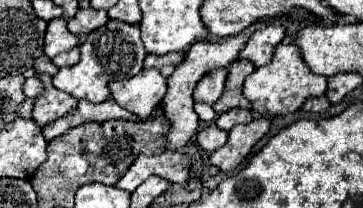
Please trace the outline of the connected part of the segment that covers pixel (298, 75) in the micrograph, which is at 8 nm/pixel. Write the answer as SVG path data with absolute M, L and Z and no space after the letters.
M279 43L273 61L269 65L255 69L243 83L243 95L251 101L253 111L267 117L295 113L305 103L307 97L321 97L325 95L325 89L327 89L327 79L323 75L311 73L303 57L299 55L299 49L291 43Z

